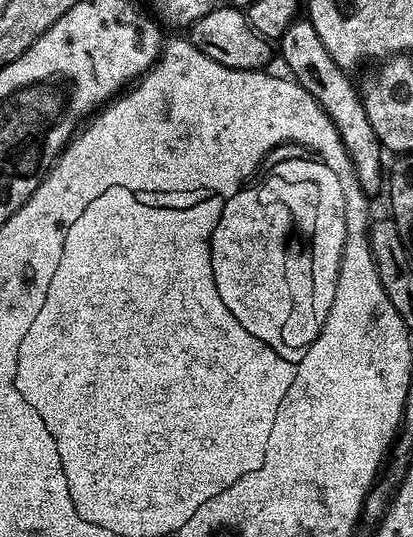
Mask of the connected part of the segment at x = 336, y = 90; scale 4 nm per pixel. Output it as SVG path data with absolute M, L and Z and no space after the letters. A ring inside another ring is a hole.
M307 18L294 20L291 26L287 26L287 34L279 41L281 48L281 60L289 67L288 75L296 80L301 87L319 102L319 106L331 118L343 146L353 163L353 169L357 175L359 186L366 194L382 191L383 181L386 179L387 172L381 169L381 156L383 149L379 138L375 138L375 130L371 127L371 118L367 118L365 101L362 93L353 85L353 80L348 71L327 54L327 46L323 46L323 38L315 31L315 26Z

